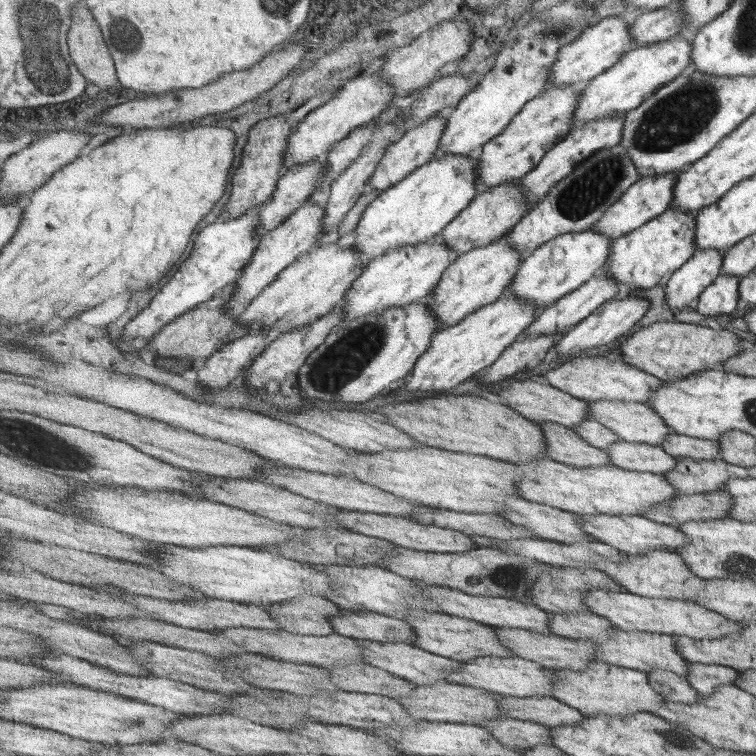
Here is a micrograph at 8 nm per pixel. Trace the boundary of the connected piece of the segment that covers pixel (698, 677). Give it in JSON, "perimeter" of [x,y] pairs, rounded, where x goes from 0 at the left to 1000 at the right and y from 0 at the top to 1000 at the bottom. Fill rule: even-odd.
{"perimeter":[[[913,877],[913,890],[906,897],[914,907],[930,921],[940,919],[943,911],[956,906],[970,906],[976,898],[978,888],[971,884],[950,880]]]}

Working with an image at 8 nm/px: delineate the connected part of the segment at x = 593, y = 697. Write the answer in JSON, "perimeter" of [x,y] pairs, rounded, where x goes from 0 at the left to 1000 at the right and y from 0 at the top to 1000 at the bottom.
{"perimeter":[[[800,874],[783,876],[775,886],[766,889],[755,885],[733,886],[729,922],[765,937],[778,947],[794,943],[827,946],[833,940],[861,943],[877,937],[884,926],[861,910],[858,890]]]}

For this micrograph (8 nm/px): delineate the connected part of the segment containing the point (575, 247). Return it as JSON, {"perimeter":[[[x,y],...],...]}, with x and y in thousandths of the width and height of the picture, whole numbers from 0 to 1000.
{"perimeter":[[[784,302],[743,310],[718,323],[688,349],[672,386],[690,397],[706,399],[714,407],[722,407],[737,399],[738,394],[755,389],[787,364],[798,360],[807,337],[810,317],[811,315],[804,315]]]}

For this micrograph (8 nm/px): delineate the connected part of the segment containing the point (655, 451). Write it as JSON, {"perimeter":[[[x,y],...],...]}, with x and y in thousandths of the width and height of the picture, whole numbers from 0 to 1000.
{"perimeter":[[[820,583],[800,598],[810,607],[811,616],[832,623],[882,628],[897,615],[896,604],[880,598],[872,589]]]}

